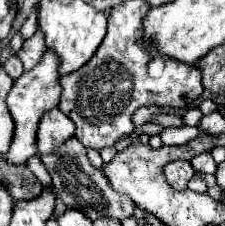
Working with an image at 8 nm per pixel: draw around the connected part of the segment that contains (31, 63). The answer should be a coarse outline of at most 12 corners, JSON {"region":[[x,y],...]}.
{"region":[[43,34],[23,42],[19,58],[25,70],[33,70],[43,54]]}

